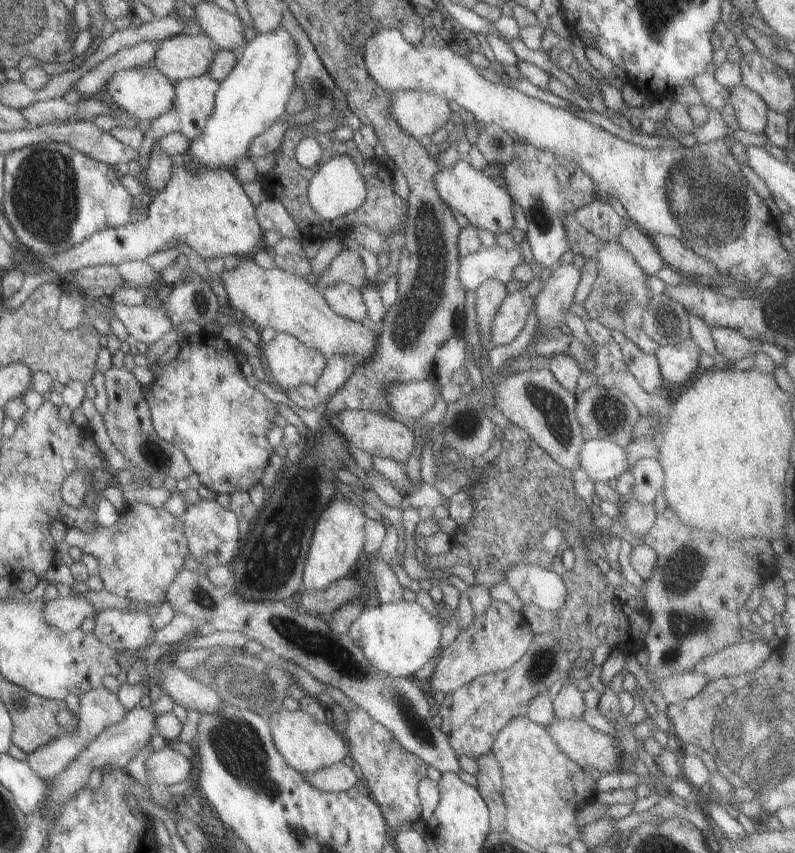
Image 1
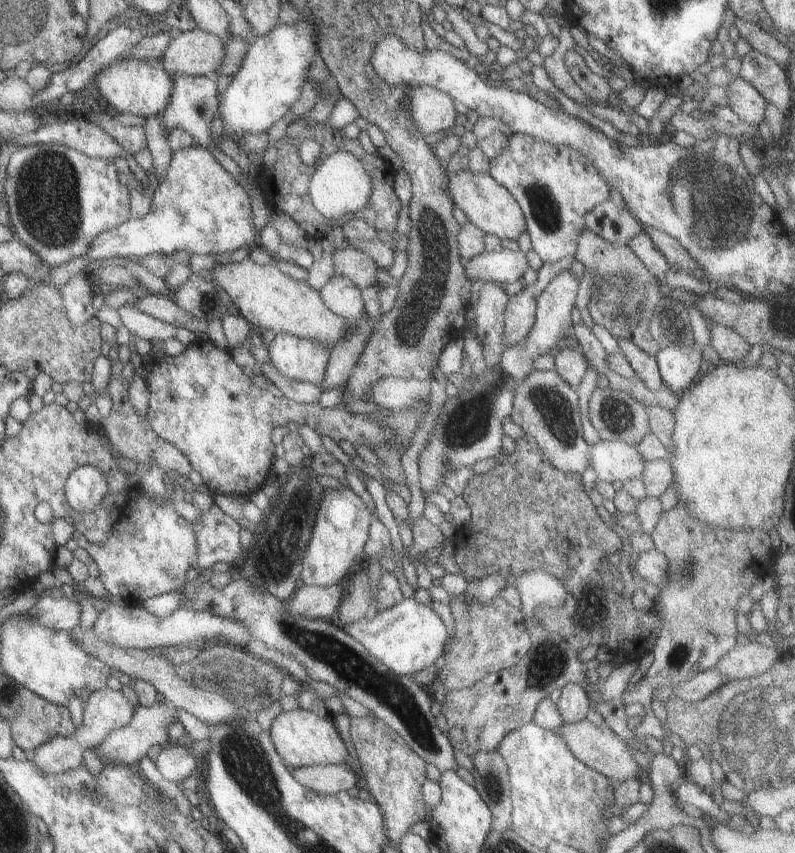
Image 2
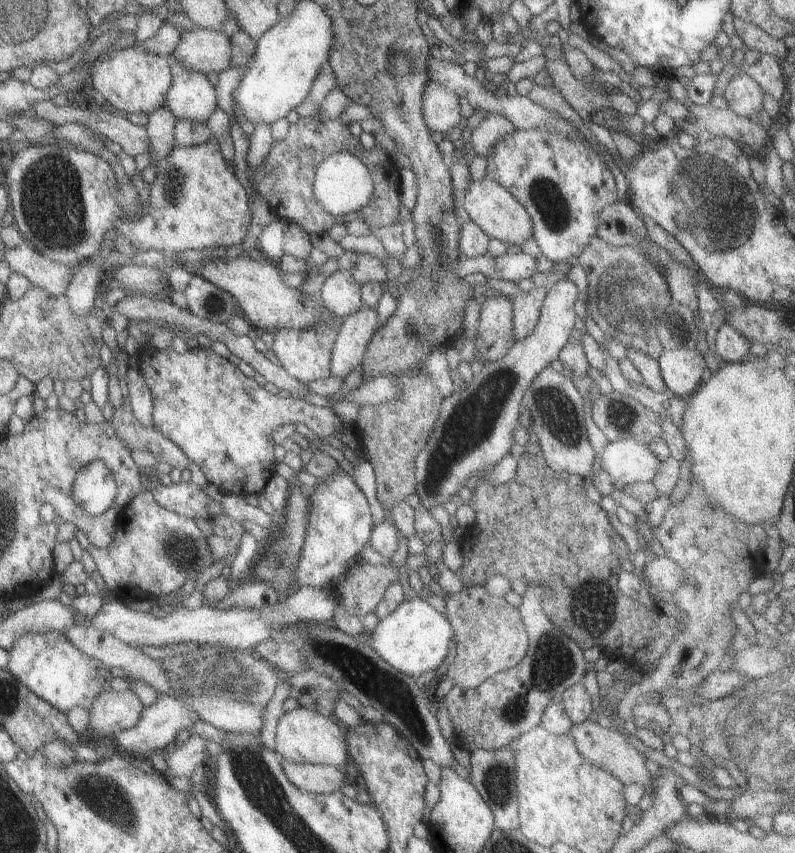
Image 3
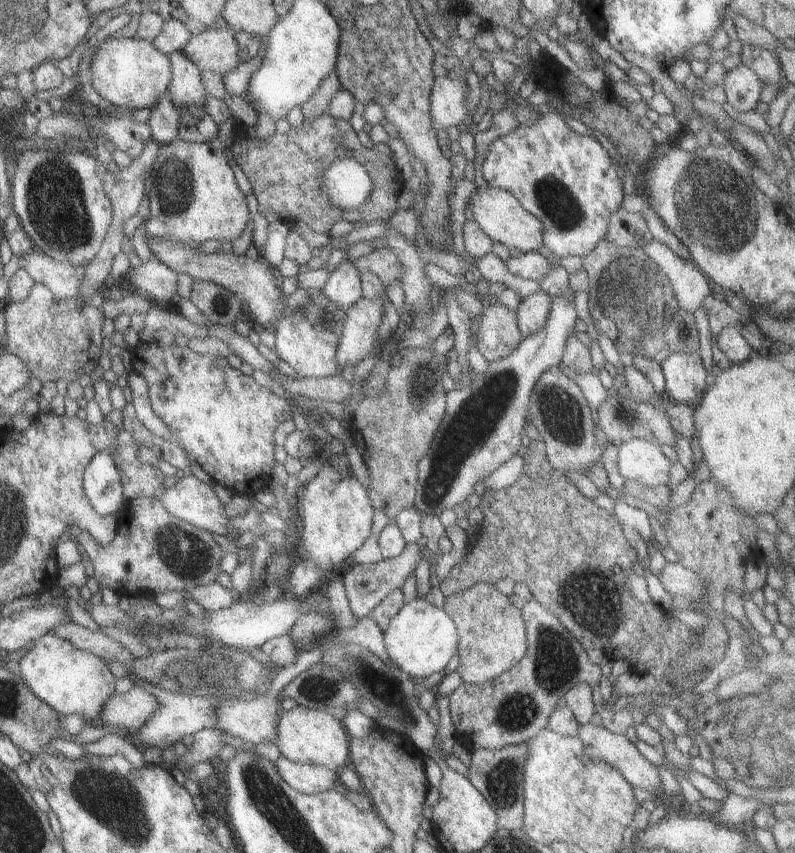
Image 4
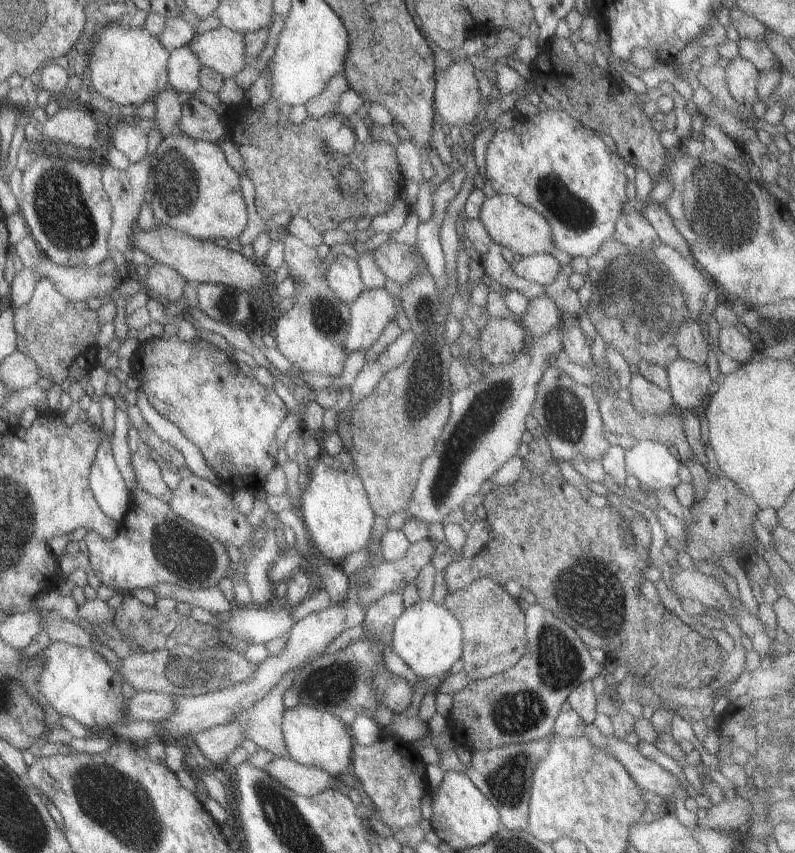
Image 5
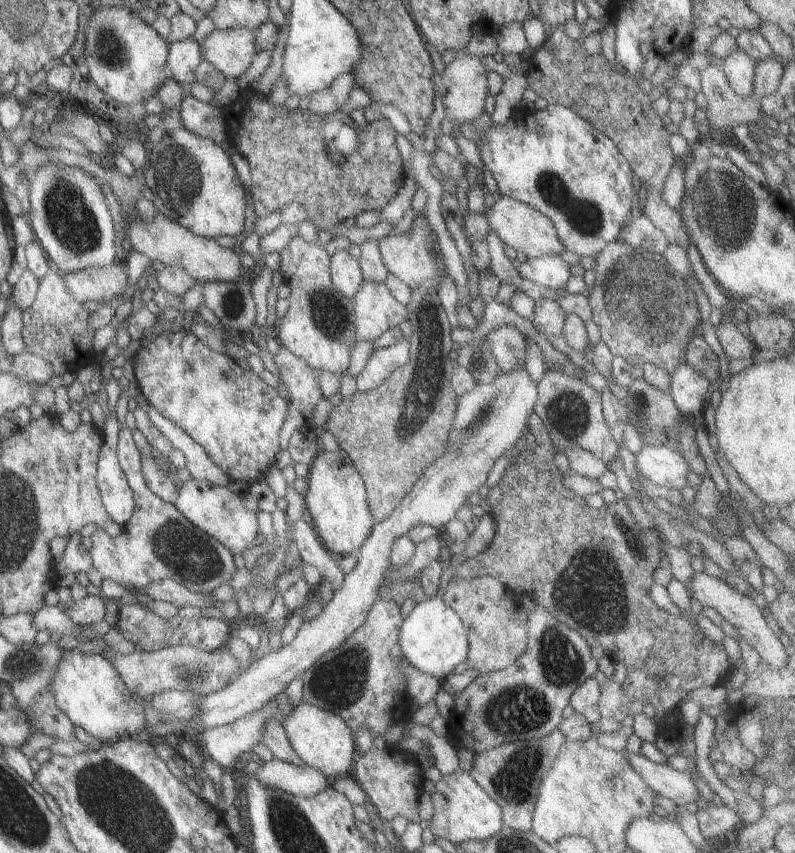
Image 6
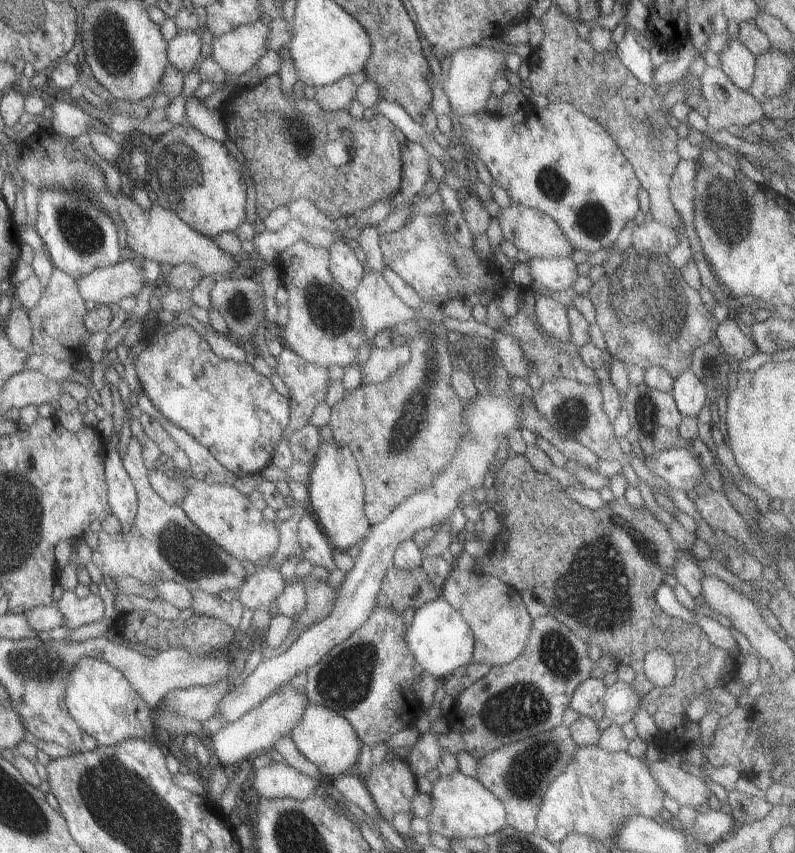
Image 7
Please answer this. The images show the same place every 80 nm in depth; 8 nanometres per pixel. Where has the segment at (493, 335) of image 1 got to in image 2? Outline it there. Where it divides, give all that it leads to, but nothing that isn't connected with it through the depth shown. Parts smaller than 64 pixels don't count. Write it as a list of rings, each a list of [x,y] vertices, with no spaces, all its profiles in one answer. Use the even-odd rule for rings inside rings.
[[[564,257],[553,263],[543,263],[537,271],[537,279],[530,286],[514,296],[508,296],[504,311],[503,342],[506,347],[523,341],[534,324],[536,299],[544,292],[545,286],[561,272],[568,271],[574,262],[573,257]]]

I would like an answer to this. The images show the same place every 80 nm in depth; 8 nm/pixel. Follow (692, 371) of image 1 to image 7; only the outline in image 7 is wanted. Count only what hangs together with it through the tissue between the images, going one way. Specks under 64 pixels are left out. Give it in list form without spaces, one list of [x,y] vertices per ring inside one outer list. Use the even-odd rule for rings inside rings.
[[[689,368],[673,378],[670,394],[681,417],[697,417],[705,400],[709,398],[709,392],[705,386]]]

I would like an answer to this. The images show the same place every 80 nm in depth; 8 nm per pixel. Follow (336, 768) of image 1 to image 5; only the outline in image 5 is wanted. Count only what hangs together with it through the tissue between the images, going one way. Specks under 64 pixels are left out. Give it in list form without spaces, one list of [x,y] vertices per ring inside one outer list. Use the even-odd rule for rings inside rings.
[[[287,756],[273,758],[264,768],[275,782],[301,796],[314,796],[337,784],[336,778],[326,771],[294,762]]]

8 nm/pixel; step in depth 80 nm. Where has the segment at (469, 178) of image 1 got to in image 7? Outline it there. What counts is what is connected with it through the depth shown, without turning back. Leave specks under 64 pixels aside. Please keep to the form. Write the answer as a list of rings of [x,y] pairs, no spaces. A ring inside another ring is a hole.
[[[510,202],[507,208],[499,208],[495,212],[498,226],[501,230],[501,239],[511,242],[517,251],[523,251],[529,257],[548,258],[548,257],[569,257],[573,248],[567,244],[565,236],[561,234],[557,224],[543,215],[539,210],[522,206]]]

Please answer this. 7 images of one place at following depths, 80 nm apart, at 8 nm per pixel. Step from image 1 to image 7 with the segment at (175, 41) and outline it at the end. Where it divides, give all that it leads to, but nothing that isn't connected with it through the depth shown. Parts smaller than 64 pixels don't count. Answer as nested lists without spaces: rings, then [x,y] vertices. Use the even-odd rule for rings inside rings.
[[[259,19],[211,39],[209,58],[221,68],[227,81],[235,81],[267,52],[269,30],[265,24],[265,19]]]

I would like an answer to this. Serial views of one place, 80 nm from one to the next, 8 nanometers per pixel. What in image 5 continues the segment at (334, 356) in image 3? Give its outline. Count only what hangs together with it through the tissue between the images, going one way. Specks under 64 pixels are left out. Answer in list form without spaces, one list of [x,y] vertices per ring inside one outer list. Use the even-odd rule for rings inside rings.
[[[383,287],[362,290],[348,305],[348,322],[343,338],[345,356],[359,350],[366,351],[396,312],[393,297]]]

